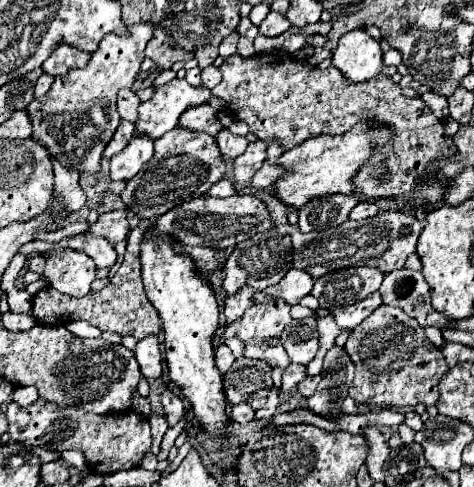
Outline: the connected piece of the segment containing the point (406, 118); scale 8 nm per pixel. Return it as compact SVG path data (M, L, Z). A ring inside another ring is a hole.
M285 50L255 54L251 58L235 54L229 56L219 70L223 78L211 90L213 96L223 98L233 116L247 122L249 130L257 138L271 140L275 136L285 150L311 136L345 134L353 124L367 118L377 118L393 126L393 144L371 156L371 160L353 178L355 192L365 198L389 198L395 194L411 198L416 177L437 173L439 162L445 156L455 154L451 138L443 136L441 120L431 114L419 96L403 96L401 86L395 84L391 76L379 74L355 84L349 82L335 66L319 70Z

